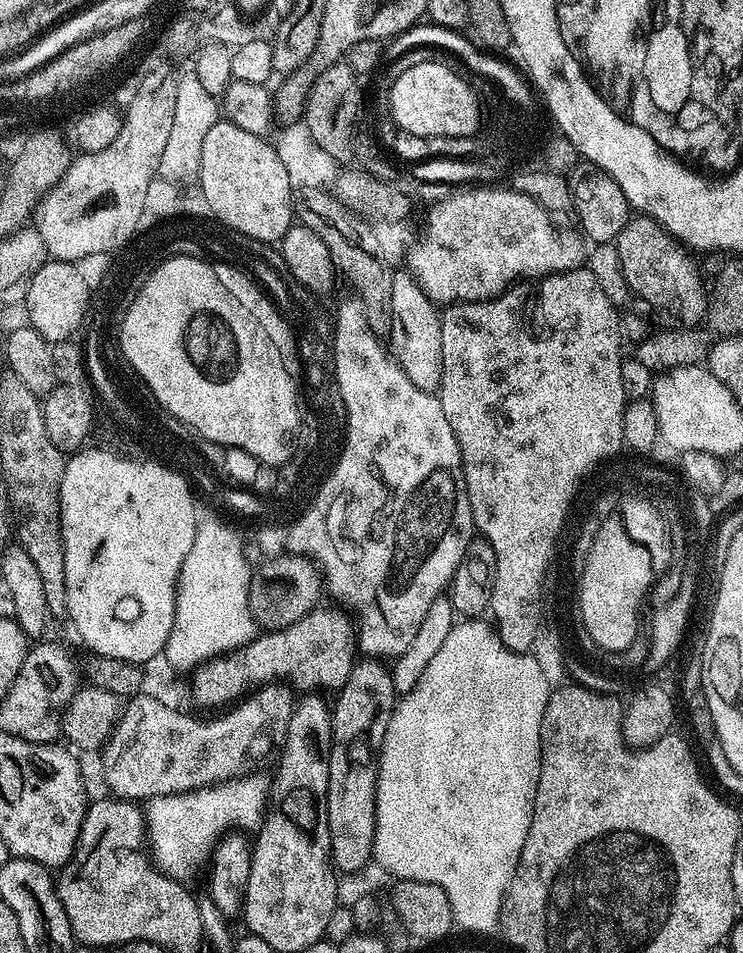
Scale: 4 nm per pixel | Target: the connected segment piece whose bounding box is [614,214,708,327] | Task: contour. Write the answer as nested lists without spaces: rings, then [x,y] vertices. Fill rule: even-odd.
[[[643,214],[631,217],[616,236],[614,247],[622,278],[635,297],[644,299],[653,309],[666,310],[668,315],[678,318],[676,322],[679,327],[695,327],[701,323],[707,313],[706,288],[703,288],[693,262],[686,256],[687,251],[680,247],[656,221]]]

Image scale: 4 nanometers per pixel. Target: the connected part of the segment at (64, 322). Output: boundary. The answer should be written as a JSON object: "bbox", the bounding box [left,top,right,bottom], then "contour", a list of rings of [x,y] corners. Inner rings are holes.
{"bbox":[27,259,90,342],"contour":[[[49,259],[27,284],[27,323],[49,342],[71,340],[77,334],[84,315],[90,312],[90,285],[84,281],[75,263]]]}

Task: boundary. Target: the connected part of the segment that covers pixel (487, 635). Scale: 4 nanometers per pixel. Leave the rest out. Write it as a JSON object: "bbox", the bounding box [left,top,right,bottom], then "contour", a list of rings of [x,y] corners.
{"bbox":[372,619,548,932],"contour":[[[461,619],[459,622],[453,623],[450,634],[446,634],[446,642],[442,642],[442,647],[438,649],[438,654],[434,654],[434,658],[430,658],[430,666],[426,666],[426,671],[422,674],[422,678],[416,683],[414,690],[405,693],[404,699],[396,706],[392,713],[392,717],[390,718],[390,722],[386,726],[384,745],[380,747],[378,767],[376,769],[376,837],[372,843],[374,860],[387,868],[396,880],[417,880],[418,882],[430,882],[431,884],[442,886],[442,890],[446,890],[446,894],[450,898],[453,921],[455,921],[459,927],[461,924],[468,932],[488,932],[491,928],[494,928],[494,926],[499,925],[502,894],[508,890],[510,870],[516,866],[518,855],[526,842],[526,834],[528,833],[528,827],[532,821],[532,800],[536,797],[536,783],[540,777],[540,727],[542,726],[542,714],[546,710],[546,704],[548,702],[544,692],[544,676],[541,676],[541,673],[542,669],[538,666],[538,663],[533,662],[533,660],[524,660],[522,654],[514,653],[509,650],[500,640],[500,635],[496,632],[495,627],[493,627],[487,619]]]}

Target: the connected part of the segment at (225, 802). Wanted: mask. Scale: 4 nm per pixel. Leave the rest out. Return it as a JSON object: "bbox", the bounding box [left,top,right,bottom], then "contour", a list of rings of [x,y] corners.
{"bbox":[146,774,266,873],"contour":[[[249,774],[210,788],[200,788],[197,792],[157,796],[147,801],[146,840],[155,863],[163,871],[175,873],[175,868],[187,866],[191,852],[207,853],[229,828],[255,829],[266,811],[266,784],[258,777]]]}

